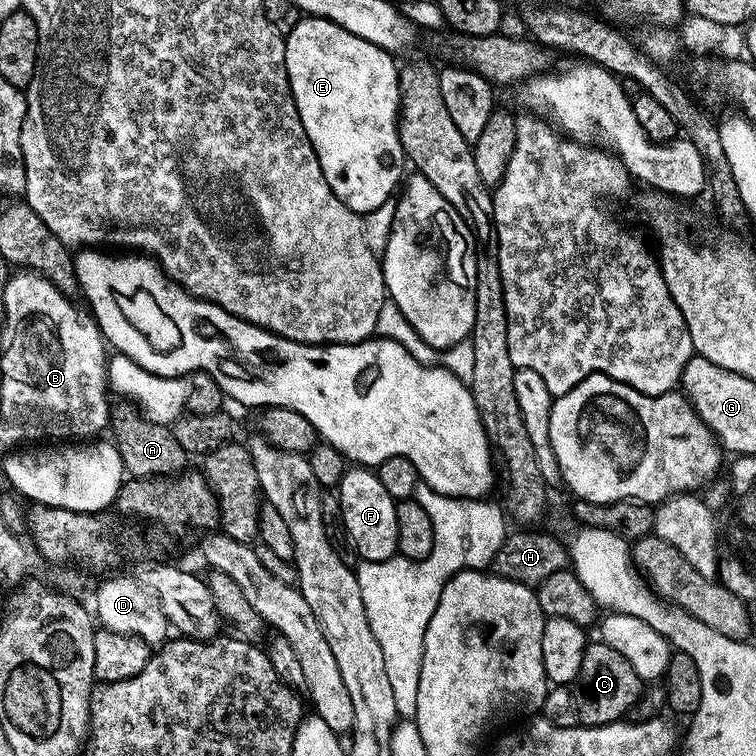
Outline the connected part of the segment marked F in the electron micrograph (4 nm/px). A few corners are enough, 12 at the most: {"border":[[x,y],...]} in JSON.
{"border":[[375,471],[338,485],[343,531],[360,560],[397,555],[396,501]]}

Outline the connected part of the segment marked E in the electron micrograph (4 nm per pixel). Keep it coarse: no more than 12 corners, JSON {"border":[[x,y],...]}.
{"border":[[320,16],[284,49],[330,190],[378,210],[406,169],[393,53]]}

